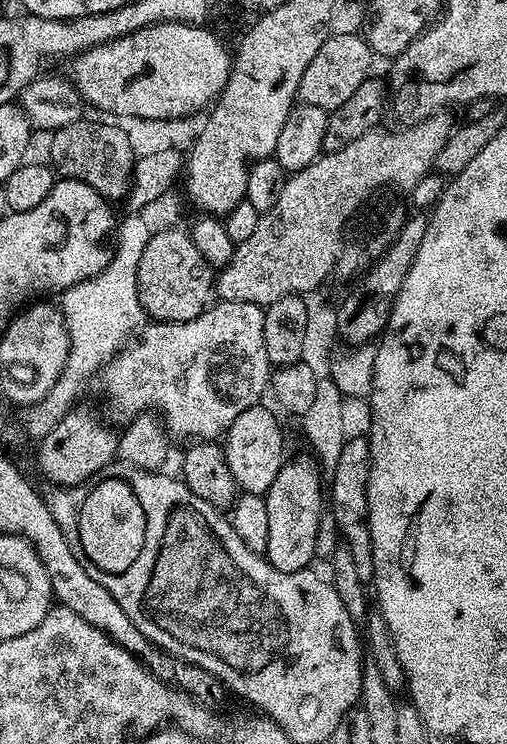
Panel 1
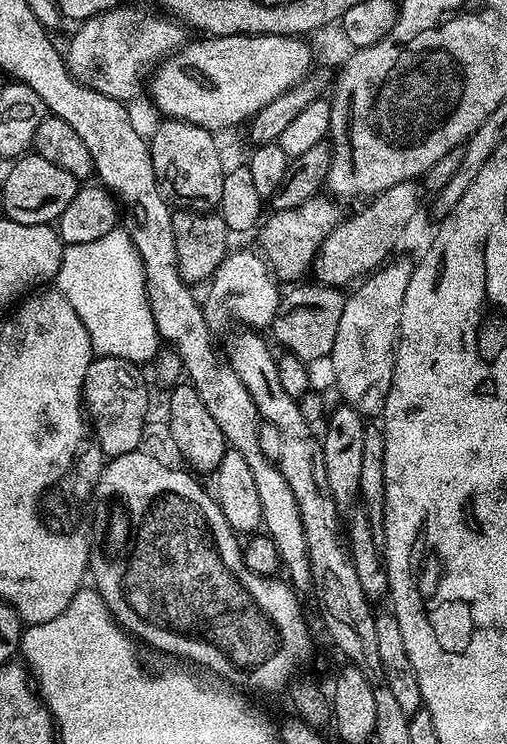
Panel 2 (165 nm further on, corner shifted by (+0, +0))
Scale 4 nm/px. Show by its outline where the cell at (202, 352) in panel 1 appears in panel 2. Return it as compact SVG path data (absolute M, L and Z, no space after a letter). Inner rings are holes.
M229 251L220 263L220 269L207 285L208 297L203 297L202 307L204 321L213 329L240 324L236 326L244 330L268 330L275 322L282 292L276 289L277 281L263 255L253 252Z

